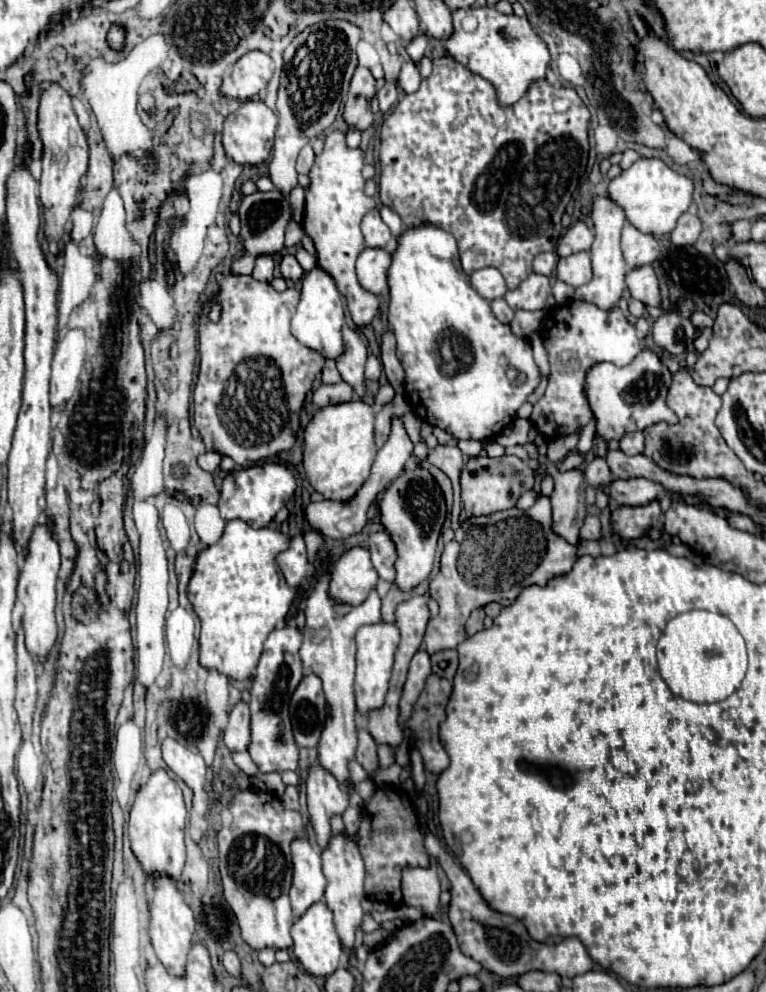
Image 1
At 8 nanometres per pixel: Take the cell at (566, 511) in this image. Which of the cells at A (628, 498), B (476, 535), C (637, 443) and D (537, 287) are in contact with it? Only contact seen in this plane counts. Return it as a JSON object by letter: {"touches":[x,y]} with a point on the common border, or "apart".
{"A":"apart","B":{"touches":[551,526]},"C":"apart","D":"apart"}

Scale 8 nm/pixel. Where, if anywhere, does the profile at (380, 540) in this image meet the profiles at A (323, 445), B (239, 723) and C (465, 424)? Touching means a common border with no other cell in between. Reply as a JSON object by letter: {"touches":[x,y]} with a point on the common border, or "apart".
{"A":"apart","B":"apart","C":"apart"}

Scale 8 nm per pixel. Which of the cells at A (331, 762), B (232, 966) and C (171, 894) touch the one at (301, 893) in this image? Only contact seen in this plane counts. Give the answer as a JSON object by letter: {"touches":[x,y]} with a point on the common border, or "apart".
{"A":"apart","B":"apart","C":"apart"}

